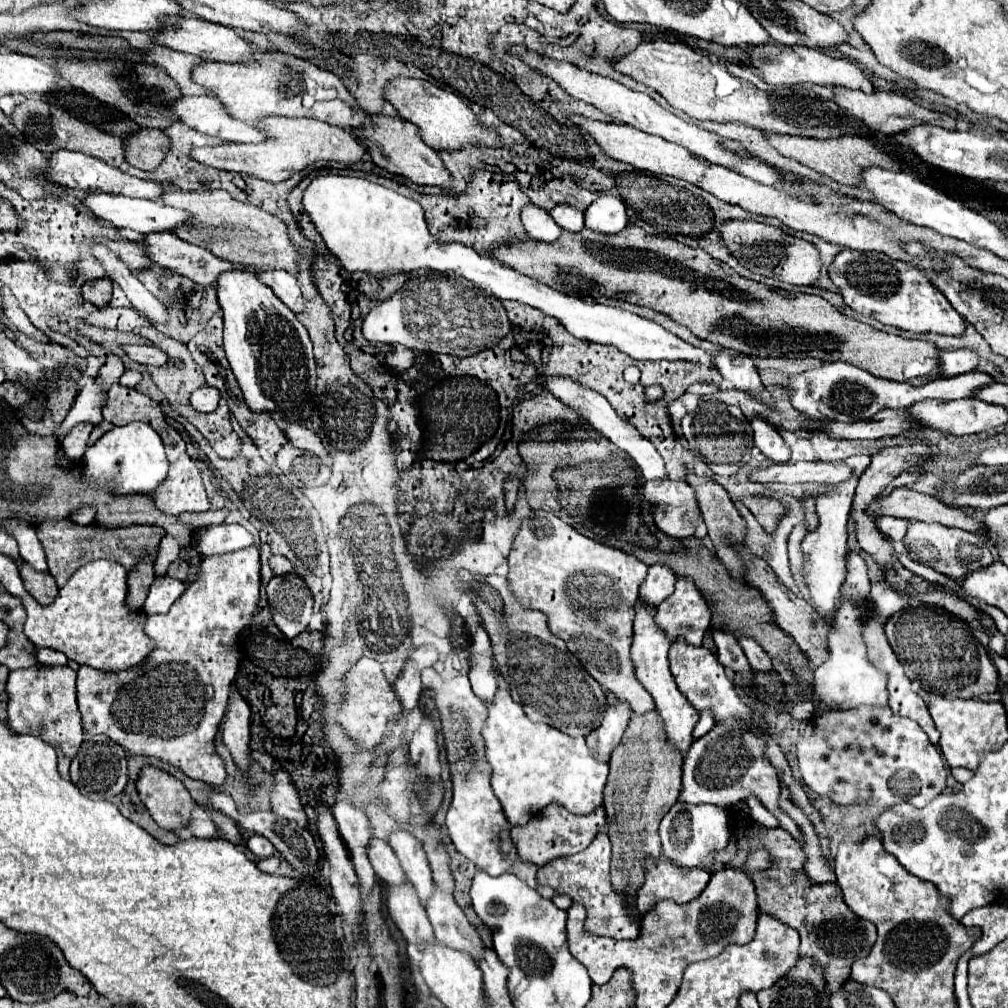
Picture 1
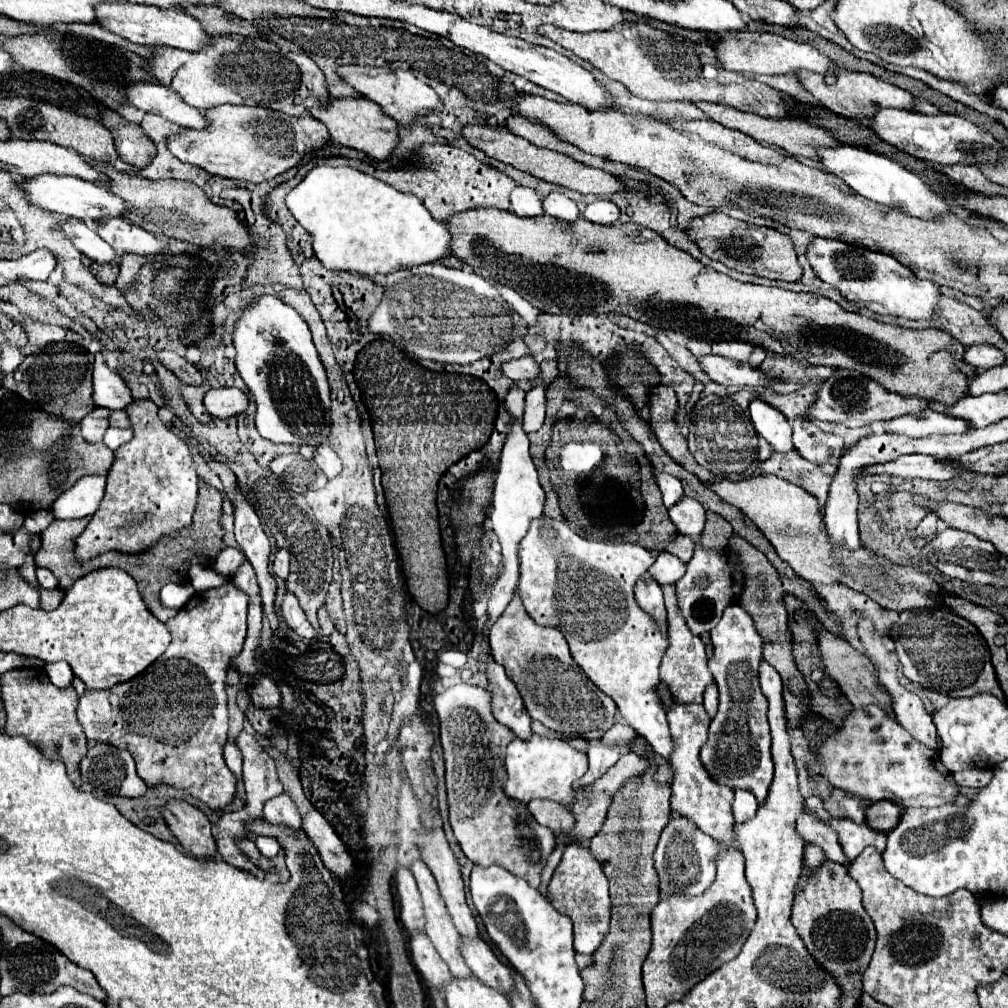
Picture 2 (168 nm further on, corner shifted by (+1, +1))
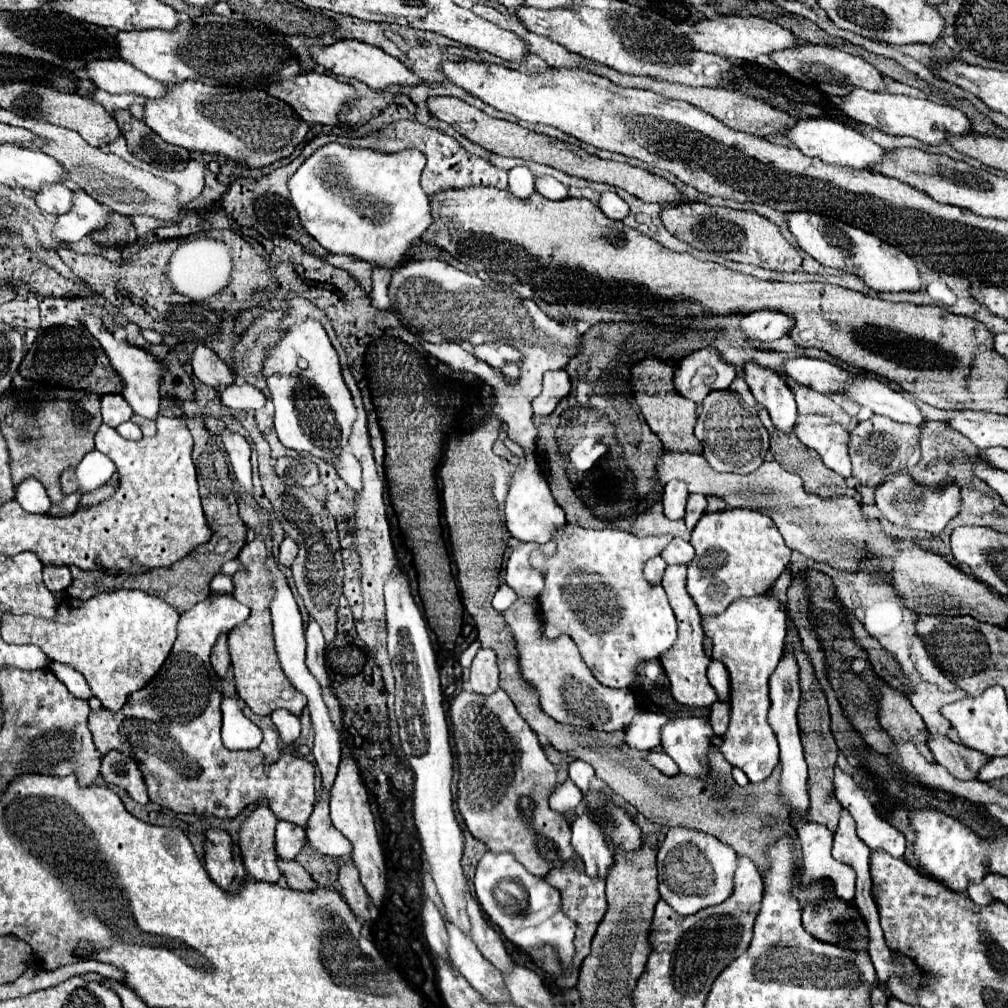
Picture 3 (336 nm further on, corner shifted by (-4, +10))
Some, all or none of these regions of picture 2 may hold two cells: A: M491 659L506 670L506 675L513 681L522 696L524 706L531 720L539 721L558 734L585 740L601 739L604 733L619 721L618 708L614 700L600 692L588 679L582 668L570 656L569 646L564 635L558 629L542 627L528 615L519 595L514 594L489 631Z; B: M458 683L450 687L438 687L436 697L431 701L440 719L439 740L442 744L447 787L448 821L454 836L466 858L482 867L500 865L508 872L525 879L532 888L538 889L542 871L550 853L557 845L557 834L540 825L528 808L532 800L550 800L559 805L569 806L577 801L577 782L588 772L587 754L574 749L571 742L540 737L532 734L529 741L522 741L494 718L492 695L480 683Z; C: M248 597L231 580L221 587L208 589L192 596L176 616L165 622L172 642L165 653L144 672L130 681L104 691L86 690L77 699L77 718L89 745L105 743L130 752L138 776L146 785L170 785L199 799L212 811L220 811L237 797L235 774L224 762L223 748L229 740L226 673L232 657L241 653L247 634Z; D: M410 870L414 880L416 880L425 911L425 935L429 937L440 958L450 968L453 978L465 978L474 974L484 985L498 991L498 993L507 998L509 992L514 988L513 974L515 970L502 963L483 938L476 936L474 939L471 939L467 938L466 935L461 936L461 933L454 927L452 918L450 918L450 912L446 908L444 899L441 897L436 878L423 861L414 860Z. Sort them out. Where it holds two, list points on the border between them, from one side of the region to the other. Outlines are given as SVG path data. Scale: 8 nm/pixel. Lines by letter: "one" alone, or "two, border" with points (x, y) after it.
A: one
B: two, border (515, 737), (507, 745), (504, 753), (507, 778), (502, 790), (508, 797), (527, 804)
C: one
D: two, border (461, 936), (460, 952), (468, 968), (473, 973)

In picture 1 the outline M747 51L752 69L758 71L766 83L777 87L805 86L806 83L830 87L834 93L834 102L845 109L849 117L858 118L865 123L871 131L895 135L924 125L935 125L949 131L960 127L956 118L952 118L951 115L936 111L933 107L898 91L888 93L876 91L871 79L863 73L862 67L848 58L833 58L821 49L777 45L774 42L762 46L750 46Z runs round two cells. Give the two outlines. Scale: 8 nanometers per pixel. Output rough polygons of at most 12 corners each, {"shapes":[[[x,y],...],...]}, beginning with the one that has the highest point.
{"shapes":[[[771,42],[747,48],[770,85],[875,93],[850,59]],[[835,87],[834,102],[871,131],[902,134],[956,118],[898,91]]]}

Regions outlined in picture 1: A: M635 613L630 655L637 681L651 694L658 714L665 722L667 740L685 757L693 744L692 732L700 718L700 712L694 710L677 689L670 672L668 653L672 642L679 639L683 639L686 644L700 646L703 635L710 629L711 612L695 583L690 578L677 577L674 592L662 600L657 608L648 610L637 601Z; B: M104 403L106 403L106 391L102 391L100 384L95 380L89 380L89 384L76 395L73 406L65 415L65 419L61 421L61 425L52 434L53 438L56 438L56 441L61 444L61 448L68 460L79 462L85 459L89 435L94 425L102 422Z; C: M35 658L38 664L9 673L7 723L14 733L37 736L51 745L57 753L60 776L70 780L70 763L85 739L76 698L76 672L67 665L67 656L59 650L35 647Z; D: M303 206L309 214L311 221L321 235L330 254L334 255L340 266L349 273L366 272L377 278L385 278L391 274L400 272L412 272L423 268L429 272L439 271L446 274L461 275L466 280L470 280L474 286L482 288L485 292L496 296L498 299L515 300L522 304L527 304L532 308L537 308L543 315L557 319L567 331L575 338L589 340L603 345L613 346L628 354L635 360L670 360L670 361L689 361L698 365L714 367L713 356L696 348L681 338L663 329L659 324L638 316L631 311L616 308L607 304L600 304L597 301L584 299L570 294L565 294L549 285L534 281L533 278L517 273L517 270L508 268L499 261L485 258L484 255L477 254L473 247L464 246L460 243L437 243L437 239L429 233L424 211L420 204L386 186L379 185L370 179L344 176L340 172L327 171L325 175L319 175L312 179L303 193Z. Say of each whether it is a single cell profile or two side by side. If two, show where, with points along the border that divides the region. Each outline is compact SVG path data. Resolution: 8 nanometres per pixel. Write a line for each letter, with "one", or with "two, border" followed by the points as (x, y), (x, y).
A: two, border (654, 609), (653, 621), (671, 642)
B: two, border (94, 424), (89, 422), (77, 423), (59, 442)
C: two, border (38, 664), (52, 665), (66, 665)
D: one

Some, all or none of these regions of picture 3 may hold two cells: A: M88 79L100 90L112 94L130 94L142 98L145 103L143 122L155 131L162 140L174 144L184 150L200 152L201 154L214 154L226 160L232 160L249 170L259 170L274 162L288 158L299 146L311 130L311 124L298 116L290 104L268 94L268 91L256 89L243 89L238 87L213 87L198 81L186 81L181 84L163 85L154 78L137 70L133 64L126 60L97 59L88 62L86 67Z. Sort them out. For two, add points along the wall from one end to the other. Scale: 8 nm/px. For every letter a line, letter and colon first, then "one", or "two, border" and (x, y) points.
A: two, border (166, 85), (167, 94), (163, 98), (147, 98), (145, 100)

